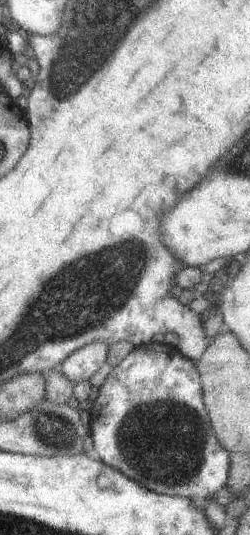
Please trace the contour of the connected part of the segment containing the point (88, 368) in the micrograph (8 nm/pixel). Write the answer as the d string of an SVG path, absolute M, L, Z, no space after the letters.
M90 342L69 354L61 362L61 374L73 384L78 380L89 380L99 366L105 362L107 347L103 342Z

